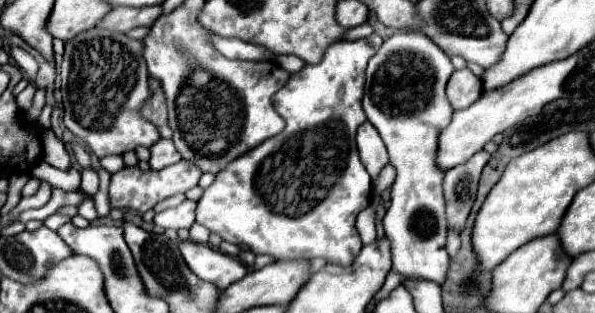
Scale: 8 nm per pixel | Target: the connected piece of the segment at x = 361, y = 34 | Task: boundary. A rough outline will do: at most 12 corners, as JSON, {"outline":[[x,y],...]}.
{"outline":[[369,22],[349,30],[345,40],[359,40],[373,34]]}

